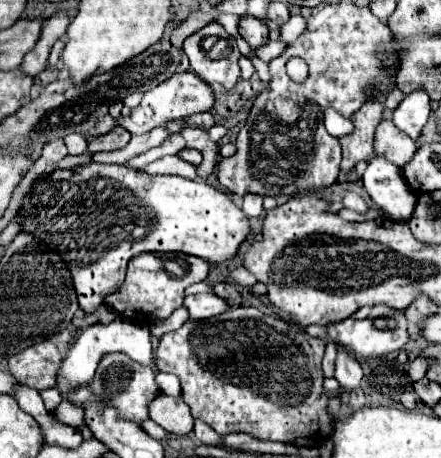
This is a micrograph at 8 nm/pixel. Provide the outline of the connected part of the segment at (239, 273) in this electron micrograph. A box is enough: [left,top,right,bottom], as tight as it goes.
[231,267,257,287]

